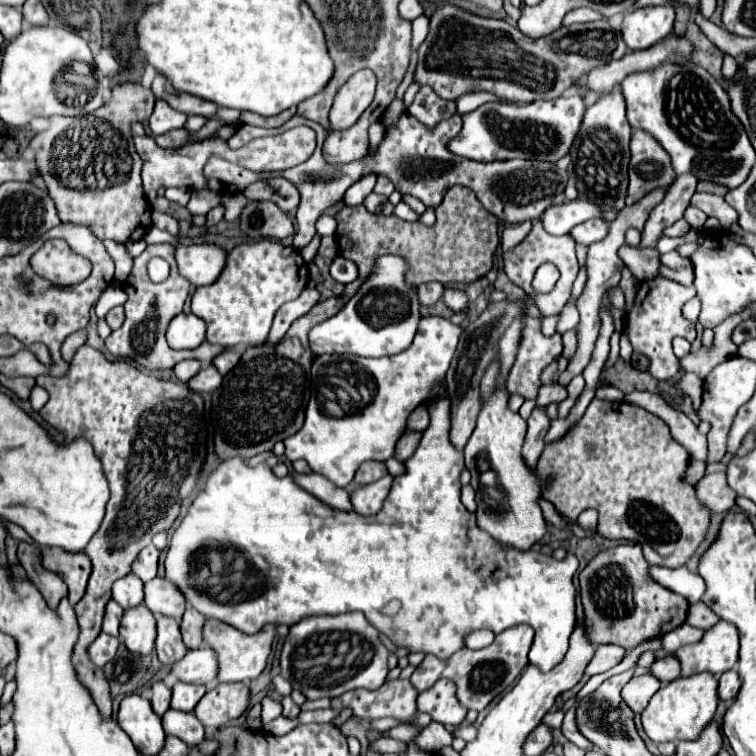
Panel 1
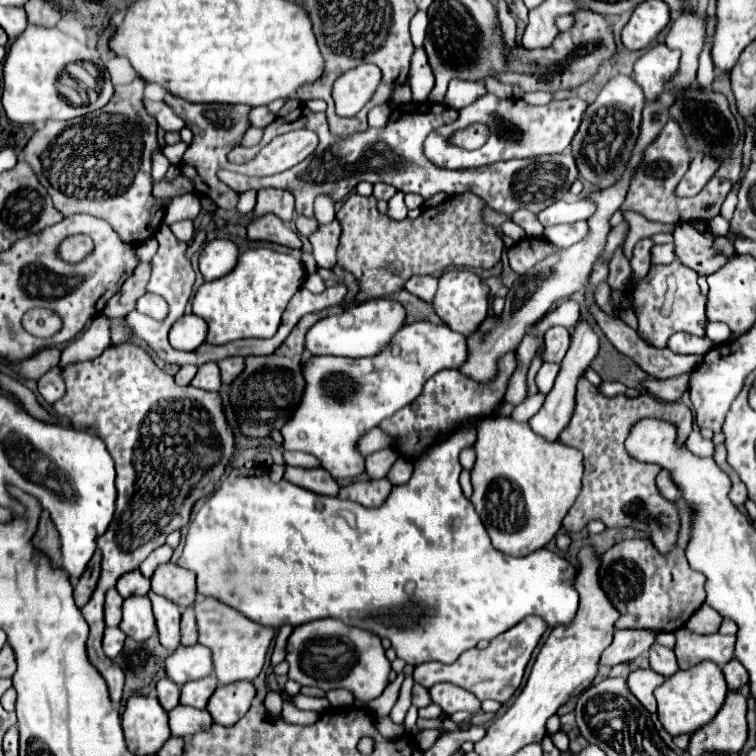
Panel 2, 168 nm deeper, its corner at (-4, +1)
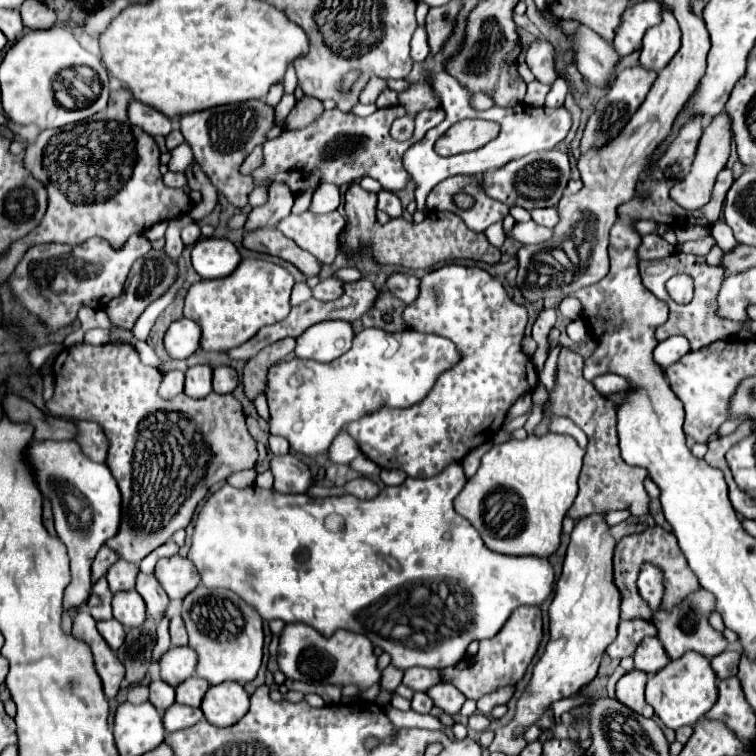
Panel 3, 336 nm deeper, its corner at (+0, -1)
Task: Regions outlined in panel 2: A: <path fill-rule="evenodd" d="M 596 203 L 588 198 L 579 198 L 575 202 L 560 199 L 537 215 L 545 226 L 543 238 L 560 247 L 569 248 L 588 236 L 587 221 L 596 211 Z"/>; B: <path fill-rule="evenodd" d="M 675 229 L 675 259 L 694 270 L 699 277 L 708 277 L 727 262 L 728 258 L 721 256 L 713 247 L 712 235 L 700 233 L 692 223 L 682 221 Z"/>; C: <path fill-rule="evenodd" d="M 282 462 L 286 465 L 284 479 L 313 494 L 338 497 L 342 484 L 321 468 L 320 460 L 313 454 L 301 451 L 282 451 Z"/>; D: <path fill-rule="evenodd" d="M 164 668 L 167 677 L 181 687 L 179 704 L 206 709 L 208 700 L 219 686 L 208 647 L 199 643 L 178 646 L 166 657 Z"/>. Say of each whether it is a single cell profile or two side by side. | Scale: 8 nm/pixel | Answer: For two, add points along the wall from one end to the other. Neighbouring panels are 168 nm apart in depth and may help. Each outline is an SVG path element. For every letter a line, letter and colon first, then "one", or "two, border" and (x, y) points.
A: two, border (586, 221), (579, 220), (572, 223), (560, 223), (545, 227)
B: one
C: two, border (286, 465), (304, 468), (320, 467)
D: two, border (212, 674), (187, 681), (180, 686)

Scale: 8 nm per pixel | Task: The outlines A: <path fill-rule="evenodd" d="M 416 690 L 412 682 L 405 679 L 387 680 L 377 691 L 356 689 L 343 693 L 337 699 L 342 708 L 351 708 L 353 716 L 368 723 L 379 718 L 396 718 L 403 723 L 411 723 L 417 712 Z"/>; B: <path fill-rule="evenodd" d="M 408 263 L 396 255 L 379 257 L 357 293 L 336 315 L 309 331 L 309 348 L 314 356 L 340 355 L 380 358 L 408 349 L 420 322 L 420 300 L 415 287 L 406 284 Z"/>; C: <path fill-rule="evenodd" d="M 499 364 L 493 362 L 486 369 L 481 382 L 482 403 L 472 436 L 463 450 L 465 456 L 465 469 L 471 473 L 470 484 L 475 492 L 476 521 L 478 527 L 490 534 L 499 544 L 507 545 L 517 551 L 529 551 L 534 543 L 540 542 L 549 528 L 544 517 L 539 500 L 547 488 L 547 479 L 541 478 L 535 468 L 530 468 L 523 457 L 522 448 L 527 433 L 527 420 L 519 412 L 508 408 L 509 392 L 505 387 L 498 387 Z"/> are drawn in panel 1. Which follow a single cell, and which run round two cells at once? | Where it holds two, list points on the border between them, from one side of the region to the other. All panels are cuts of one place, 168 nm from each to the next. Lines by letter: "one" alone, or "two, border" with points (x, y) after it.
A: one
B: one
C: one

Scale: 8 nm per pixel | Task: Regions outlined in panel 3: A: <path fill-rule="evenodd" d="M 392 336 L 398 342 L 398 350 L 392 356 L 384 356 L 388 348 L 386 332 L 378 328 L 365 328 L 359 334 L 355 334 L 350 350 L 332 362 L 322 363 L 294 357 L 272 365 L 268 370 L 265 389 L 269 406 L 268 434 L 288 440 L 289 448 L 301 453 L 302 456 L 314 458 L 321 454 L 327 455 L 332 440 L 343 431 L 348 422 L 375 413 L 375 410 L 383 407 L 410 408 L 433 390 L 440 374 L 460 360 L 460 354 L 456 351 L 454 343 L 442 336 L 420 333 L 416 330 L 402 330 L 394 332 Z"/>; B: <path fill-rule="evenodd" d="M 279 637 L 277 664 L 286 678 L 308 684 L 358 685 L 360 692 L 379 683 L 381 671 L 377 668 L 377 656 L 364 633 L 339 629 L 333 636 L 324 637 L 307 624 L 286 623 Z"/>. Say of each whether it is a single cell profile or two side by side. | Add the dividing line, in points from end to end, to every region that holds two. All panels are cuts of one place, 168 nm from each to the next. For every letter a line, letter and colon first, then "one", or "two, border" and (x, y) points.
A: one
B: one

